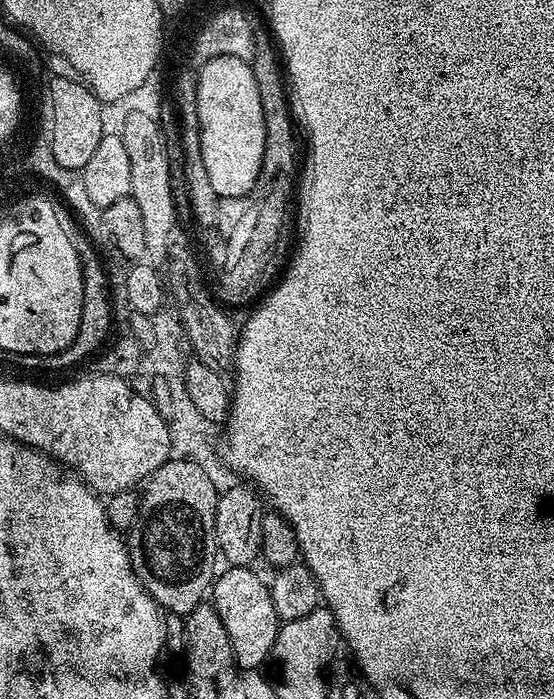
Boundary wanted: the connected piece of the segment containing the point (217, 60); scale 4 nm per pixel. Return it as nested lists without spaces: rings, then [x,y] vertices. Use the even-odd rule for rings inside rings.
[[[234,56],[210,57],[199,68],[200,73],[194,76],[196,113],[207,191],[212,196],[238,198],[255,188],[266,150],[266,118],[262,114],[257,69],[249,61]]]

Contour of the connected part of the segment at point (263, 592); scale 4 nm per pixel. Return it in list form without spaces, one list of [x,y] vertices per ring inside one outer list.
[[[225,567],[225,572],[221,571],[215,577],[210,589],[210,603],[218,610],[218,618],[222,618],[222,626],[226,626],[226,634],[230,634],[230,646],[234,646],[237,665],[241,669],[260,668],[269,663],[272,655],[272,647],[276,641],[276,635],[280,629],[281,621],[274,610],[274,602],[271,601],[271,590],[269,585],[264,582],[258,573],[252,572],[251,567],[234,568]]]

